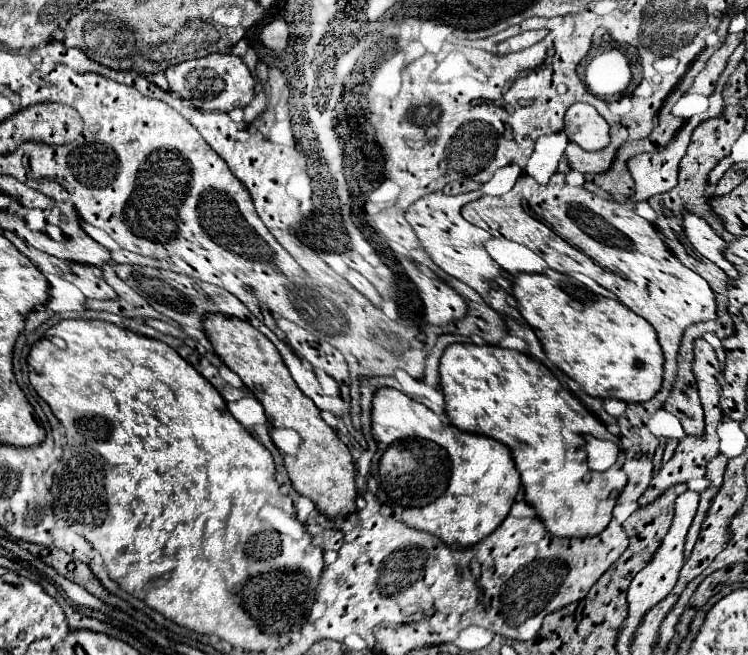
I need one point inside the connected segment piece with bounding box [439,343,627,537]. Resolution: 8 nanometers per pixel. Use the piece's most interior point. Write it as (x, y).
(502, 393)

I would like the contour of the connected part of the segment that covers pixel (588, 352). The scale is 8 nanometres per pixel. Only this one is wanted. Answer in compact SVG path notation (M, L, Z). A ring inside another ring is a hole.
M553 269L541 275L515 275L513 297L523 319L535 329L549 361L577 381L587 395L641 403L661 389L663 351L657 333L651 323L617 299L591 293L573 277Z

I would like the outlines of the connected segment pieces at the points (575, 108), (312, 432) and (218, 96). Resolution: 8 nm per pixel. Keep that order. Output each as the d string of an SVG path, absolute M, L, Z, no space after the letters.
M575 103L567 109L565 133L585 151L597 151L609 143L607 121L587 103Z
M209 313L203 319L203 329L221 361L241 377L245 387L263 405L271 427L293 429L301 435L299 453L295 457L283 453L283 463L295 491L309 497L327 519L335 519L339 513L343 517L355 513L357 487L353 457L337 433L321 419L315 403L295 385L275 345L253 325L221 313Z
M207 55L193 61L183 61L179 65L171 65L165 71L165 75L171 91L179 93L183 99L189 99L193 103L203 103L205 109L229 113L235 107L249 105L249 101L253 99L255 79L251 77L251 71L243 63L243 59L235 55Z

